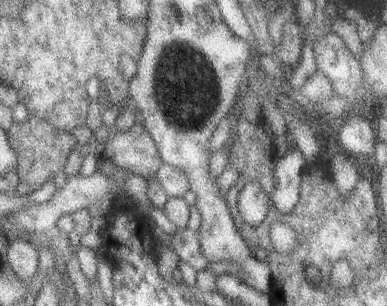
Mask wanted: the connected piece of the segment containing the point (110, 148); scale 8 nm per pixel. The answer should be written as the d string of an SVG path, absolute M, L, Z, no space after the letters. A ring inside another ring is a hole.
M139 120L126 131L115 131L111 139L99 141L100 155L108 159L113 168L119 167L129 175L149 179L161 167L154 142Z

